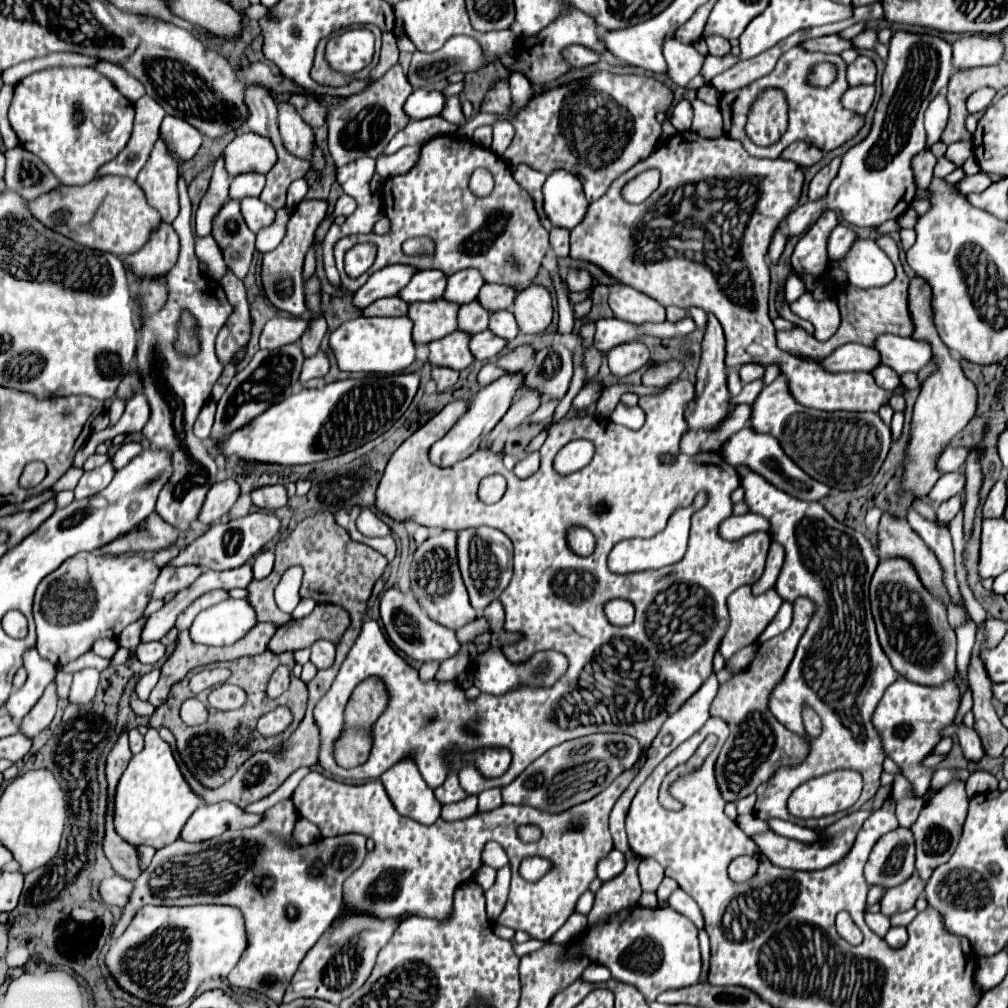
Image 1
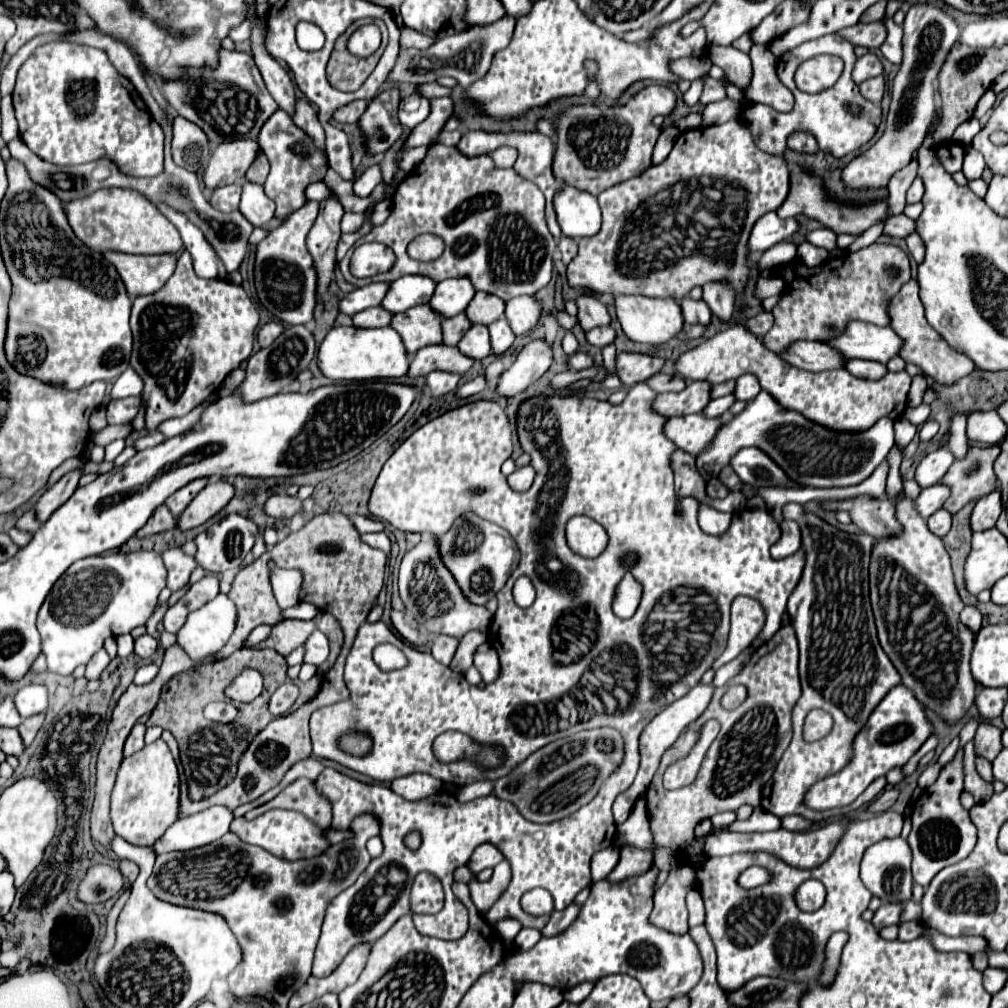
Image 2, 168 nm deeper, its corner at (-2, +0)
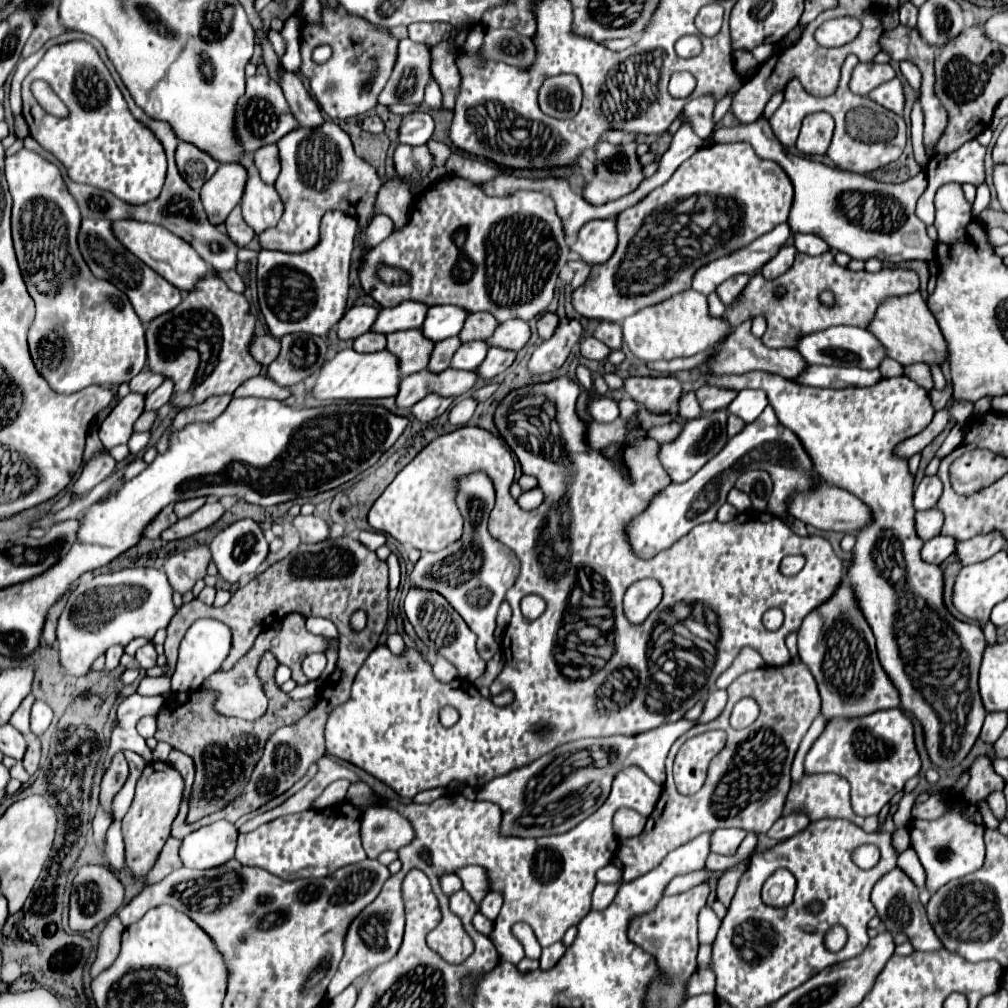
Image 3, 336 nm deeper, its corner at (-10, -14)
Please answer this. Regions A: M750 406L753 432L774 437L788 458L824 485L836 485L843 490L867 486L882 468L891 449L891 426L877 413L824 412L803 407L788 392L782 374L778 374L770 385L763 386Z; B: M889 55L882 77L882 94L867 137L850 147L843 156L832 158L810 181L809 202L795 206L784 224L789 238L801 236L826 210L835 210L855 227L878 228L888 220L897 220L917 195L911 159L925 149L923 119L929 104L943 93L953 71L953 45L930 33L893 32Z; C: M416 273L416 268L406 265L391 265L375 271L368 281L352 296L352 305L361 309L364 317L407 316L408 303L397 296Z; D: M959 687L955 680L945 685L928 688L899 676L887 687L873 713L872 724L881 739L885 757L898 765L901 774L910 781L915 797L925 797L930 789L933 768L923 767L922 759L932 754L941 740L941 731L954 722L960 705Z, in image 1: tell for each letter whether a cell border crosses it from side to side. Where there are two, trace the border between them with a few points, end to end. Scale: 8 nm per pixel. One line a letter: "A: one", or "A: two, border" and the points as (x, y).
A: one
B: two, border (841, 156), (839, 167), (829, 184), (827, 192), (822, 198), (810, 201)
C: two, border (396, 296), (387, 296), (374, 300), (361, 309)
D: one

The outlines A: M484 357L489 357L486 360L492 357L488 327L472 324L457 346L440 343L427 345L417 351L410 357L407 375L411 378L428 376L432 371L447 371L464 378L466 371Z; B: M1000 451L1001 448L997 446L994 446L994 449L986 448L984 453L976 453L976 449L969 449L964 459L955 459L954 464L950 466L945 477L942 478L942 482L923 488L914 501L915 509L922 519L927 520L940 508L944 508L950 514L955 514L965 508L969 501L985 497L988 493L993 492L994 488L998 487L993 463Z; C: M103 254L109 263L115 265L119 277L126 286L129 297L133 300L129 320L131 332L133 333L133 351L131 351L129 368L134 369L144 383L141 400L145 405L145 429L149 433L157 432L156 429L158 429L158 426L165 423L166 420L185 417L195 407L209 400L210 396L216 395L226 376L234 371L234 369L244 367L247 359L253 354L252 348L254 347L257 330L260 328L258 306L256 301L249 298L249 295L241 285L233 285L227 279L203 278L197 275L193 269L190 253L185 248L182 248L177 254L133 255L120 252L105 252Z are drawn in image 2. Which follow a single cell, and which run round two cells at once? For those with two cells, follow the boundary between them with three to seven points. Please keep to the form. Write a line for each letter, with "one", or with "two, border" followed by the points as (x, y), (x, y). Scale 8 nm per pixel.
A: two, border (457, 346), (460, 351), (477, 361)
B: two, border (941, 482), (950, 489), (950, 494), (943, 503), (943, 507)
C: two, border (177, 254), (174, 270), (165, 282), (152, 292), (135, 296), (132, 299)

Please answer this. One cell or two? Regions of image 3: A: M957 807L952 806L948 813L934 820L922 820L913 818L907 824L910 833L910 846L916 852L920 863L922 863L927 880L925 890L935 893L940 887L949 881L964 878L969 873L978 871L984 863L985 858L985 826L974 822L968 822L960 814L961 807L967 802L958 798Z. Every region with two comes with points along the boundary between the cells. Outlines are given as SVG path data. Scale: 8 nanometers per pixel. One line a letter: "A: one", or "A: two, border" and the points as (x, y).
A: one

